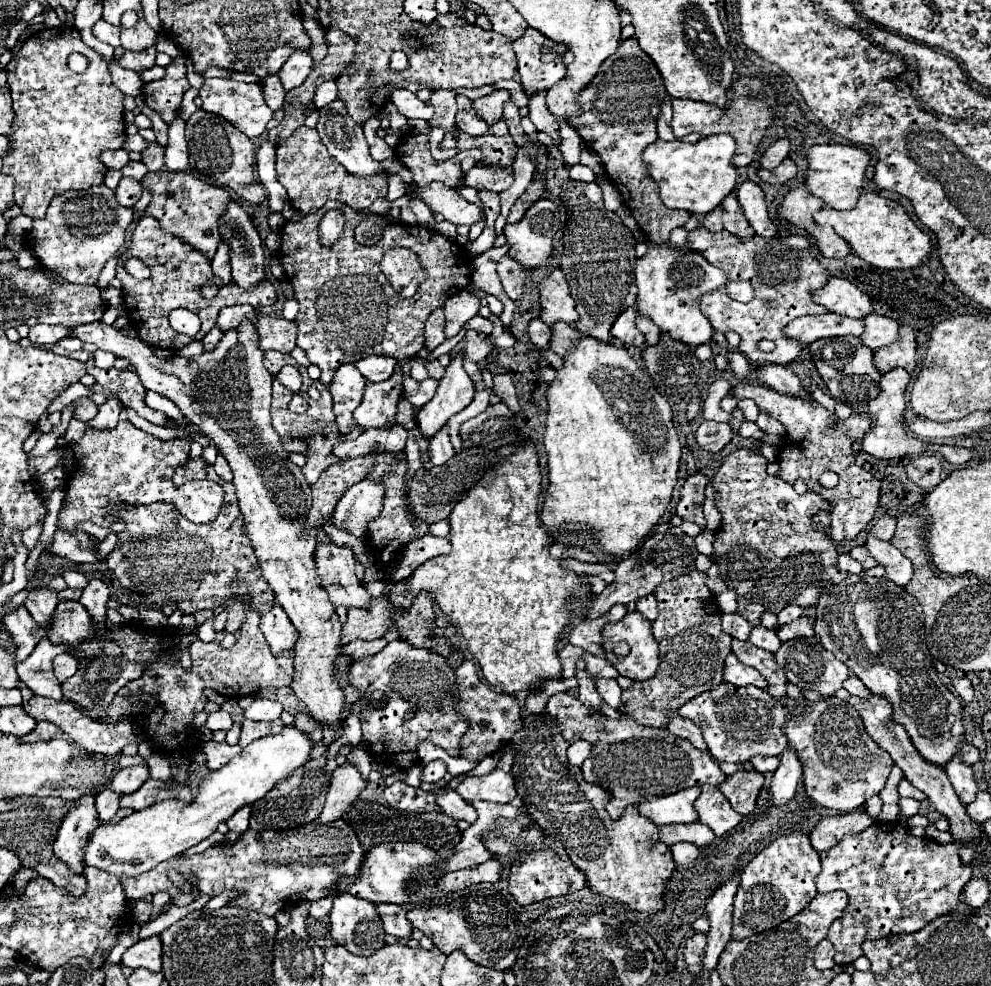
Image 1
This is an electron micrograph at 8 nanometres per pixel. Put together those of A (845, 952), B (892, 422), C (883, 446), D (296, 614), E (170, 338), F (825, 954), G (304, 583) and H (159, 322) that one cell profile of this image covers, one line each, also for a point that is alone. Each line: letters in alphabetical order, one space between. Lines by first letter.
A
B C
D G
E H
F

